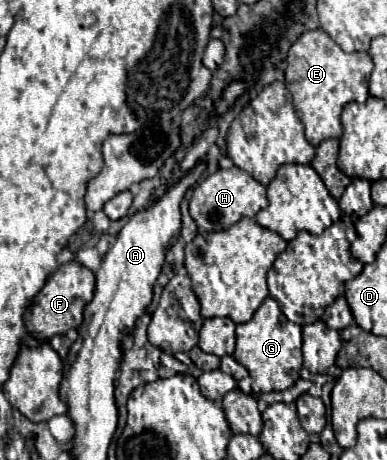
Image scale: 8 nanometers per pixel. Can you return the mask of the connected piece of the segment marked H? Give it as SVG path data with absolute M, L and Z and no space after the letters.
M233 166L233 168L227 168L227 170L217 170L215 174L209 174L201 184L195 186L193 196L189 200L189 212L191 212L191 218L197 222L197 226L201 230L213 232L213 230L229 228L245 216L255 218L255 214L259 210L263 210L267 204L269 202L267 202L265 186L259 184L245 170Z

